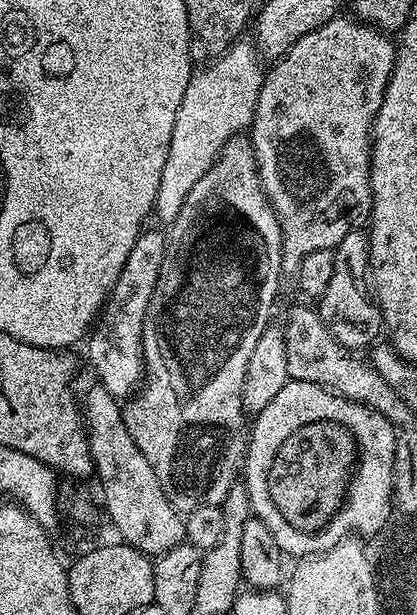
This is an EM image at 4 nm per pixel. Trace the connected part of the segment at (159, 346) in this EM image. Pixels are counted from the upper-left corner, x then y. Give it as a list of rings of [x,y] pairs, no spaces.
[[[249,137],[230,138],[218,153],[212,168],[208,168],[208,172],[204,172],[204,176],[196,180],[192,192],[188,192],[188,200],[184,200],[184,208],[180,208],[180,216],[176,216],[176,220],[169,227],[166,259],[160,270],[158,283],[142,329],[144,385],[140,392],[135,393],[124,406],[124,424],[128,432],[132,432],[132,440],[136,440],[136,448],[144,452],[144,460],[152,464],[152,472],[156,472],[156,480],[160,480],[164,488],[164,496],[168,496],[170,503],[180,512],[189,512],[201,506],[221,506],[224,496],[236,484],[237,478],[234,477],[237,474],[239,477],[243,469],[248,445],[248,418],[242,409],[244,376],[248,372],[248,359],[256,349],[256,340],[260,340],[264,328],[271,325],[270,313],[273,312],[274,301],[278,298],[278,278],[282,277],[282,229],[276,212],[262,187],[254,149]]]

